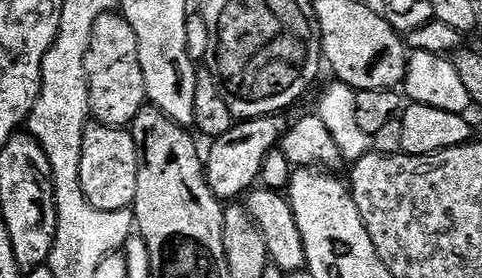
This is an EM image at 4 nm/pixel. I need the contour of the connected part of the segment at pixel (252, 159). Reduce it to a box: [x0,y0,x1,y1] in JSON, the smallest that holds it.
[204,115,282,201]

